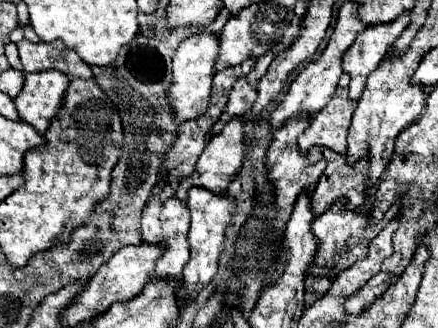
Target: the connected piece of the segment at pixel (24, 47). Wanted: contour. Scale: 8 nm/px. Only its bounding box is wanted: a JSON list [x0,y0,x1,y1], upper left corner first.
[17,39,91,79]

